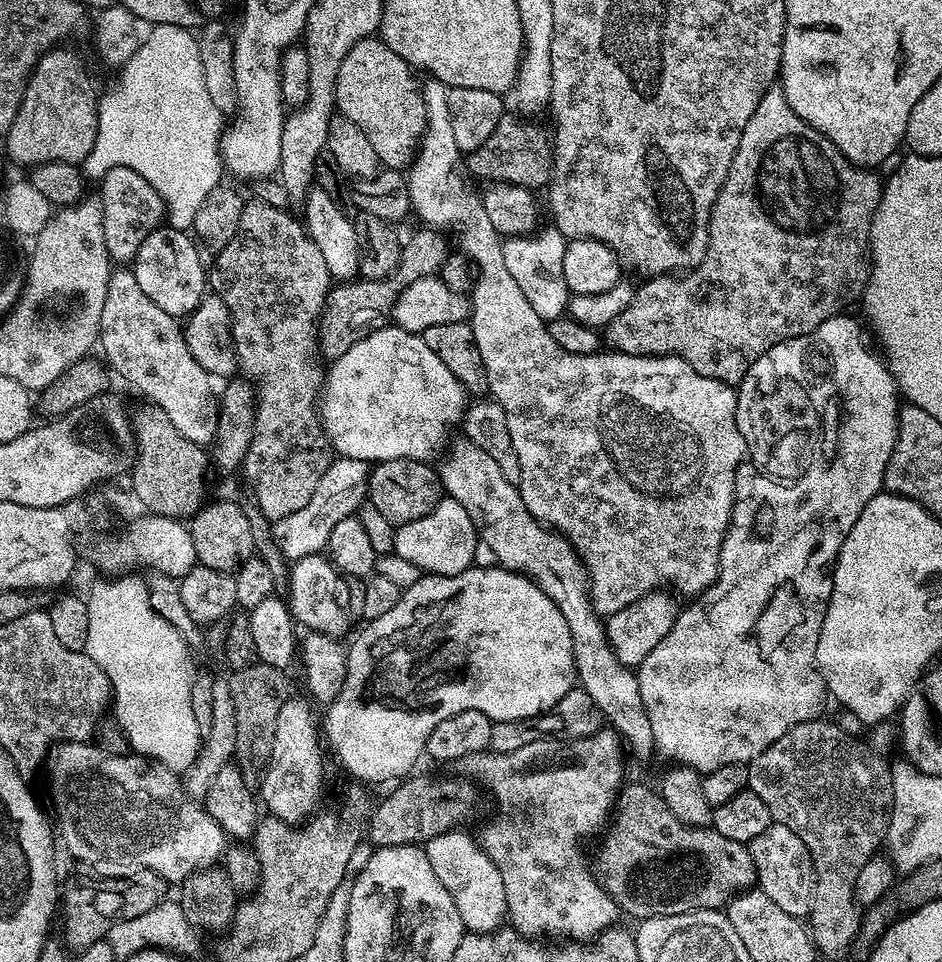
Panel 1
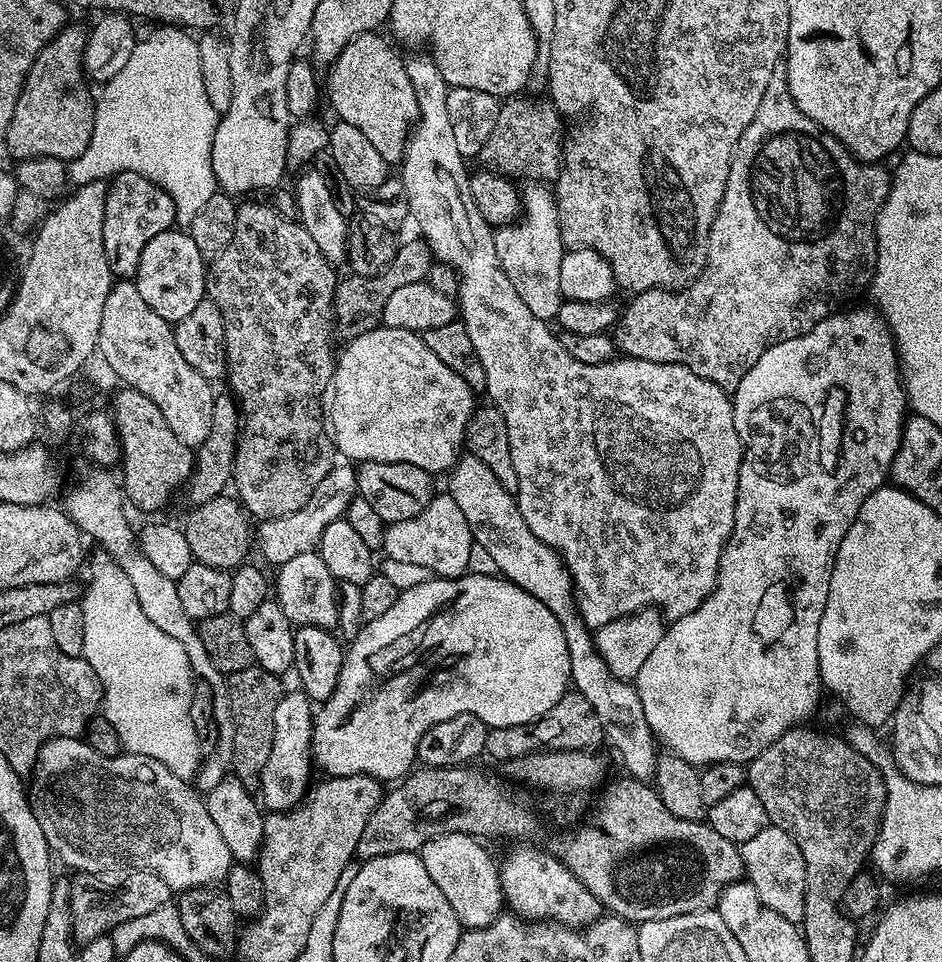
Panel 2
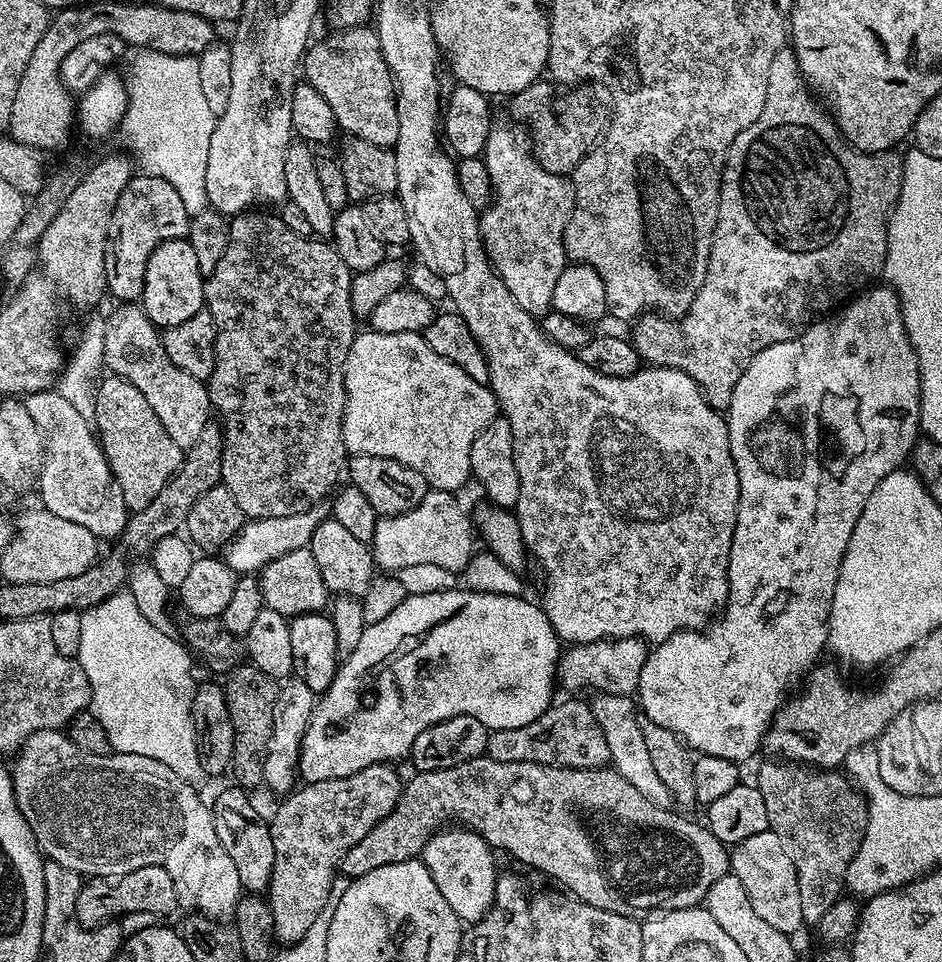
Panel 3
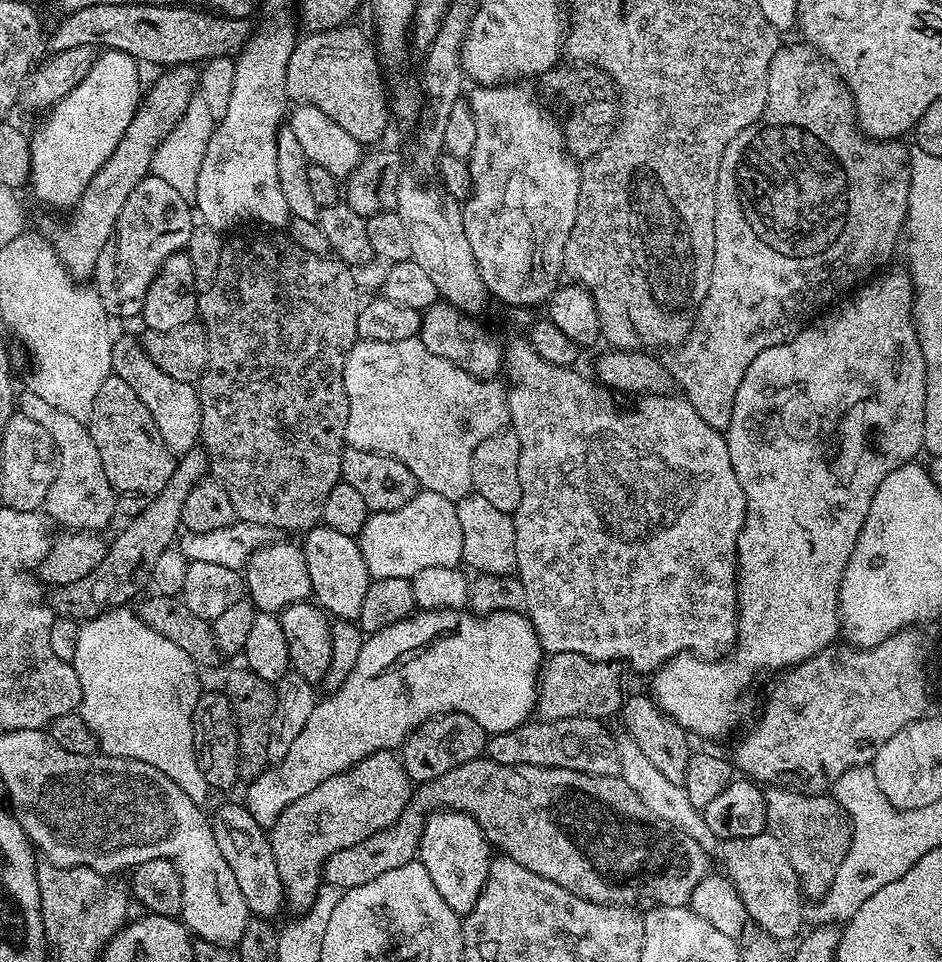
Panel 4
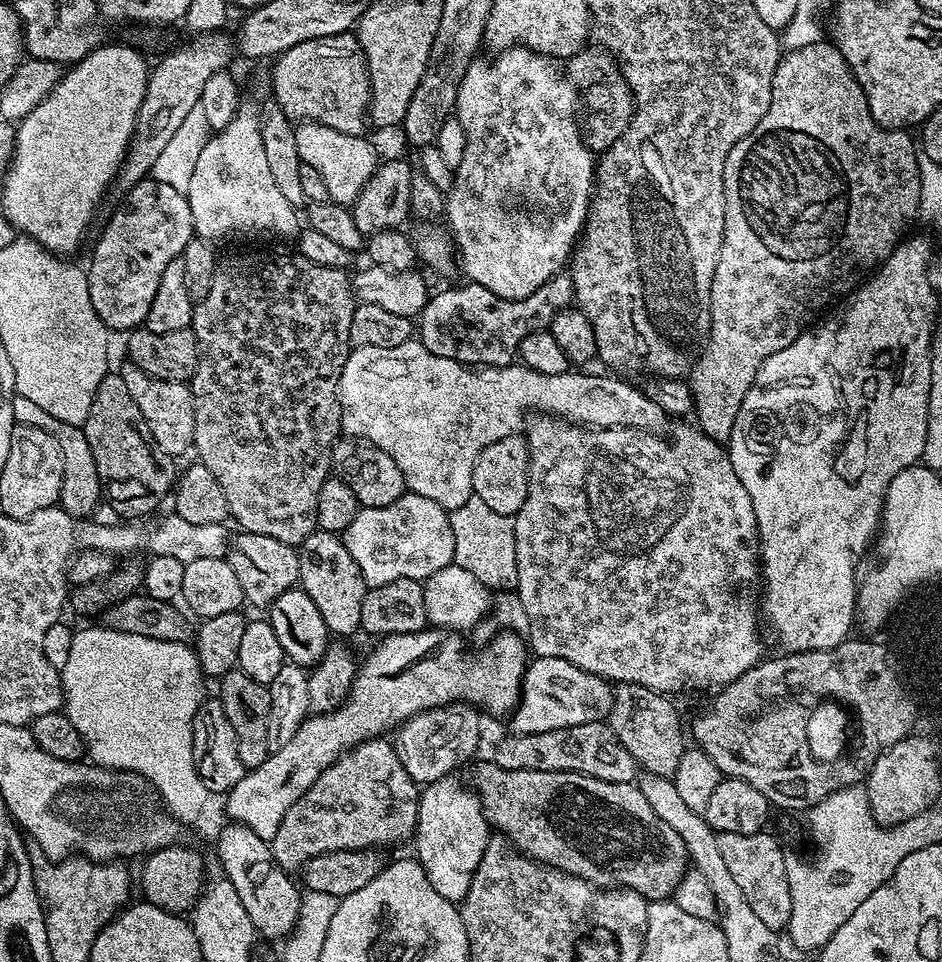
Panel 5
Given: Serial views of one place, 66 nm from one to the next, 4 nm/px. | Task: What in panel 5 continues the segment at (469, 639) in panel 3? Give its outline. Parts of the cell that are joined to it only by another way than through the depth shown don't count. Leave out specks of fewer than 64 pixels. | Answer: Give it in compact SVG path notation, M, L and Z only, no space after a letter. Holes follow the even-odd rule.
M435 626L423 628L421 632L383 637L377 643L380 645L357 667L350 694L340 707L332 712L309 715L308 719L300 723L290 742L279 745L269 754L266 762L262 762L262 766L245 771L244 777L229 787L226 793L227 819L254 830L258 838L270 842L274 834L278 834L278 826L282 826L286 810L290 810L290 806L294 806L294 802L298 802L298 798L302 798L302 794L306 794L306 790L310 790L310 786L318 782L322 770L329 768L343 752L358 746L363 740L383 737L414 714L447 704L463 702L485 713L488 711L492 716L507 717L516 709L516 703L520 700L520 684L524 681L524 670L530 663L530 652L525 641L512 631L504 630L498 635L501 636L494 637L485 648L480 648L477 652L467 652L464 649L459 631Z

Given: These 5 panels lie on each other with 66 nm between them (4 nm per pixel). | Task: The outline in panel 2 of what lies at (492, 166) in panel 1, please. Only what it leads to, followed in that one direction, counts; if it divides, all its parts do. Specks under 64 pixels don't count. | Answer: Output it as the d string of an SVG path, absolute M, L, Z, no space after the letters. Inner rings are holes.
M527 94L508 98L498 110L494 134L482 146L478 157L485 169L509 178L521 176L524 182L552 182L560 173L560 162L566 143L566 124L551 99L531 100Z

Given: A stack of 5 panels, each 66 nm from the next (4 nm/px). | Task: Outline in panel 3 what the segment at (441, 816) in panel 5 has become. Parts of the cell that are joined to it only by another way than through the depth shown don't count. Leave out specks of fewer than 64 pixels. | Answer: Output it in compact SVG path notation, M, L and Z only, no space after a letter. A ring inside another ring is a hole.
M459 826L441 830L430 837L422 853L424 865L430 870L430 878L434 878L438 890L442 890L442 898L446 898L450 910L454 910L462 922L481 920L490 910L498 875L495 858L493 849L480 835Z

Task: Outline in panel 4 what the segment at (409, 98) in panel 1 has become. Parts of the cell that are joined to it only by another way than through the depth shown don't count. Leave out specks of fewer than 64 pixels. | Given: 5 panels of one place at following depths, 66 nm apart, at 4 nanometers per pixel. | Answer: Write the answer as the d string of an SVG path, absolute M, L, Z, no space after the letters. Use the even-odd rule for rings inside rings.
M352 27L314 32L305 35L305 40L304 37L297 39L290 54L290 66L286 66L286 86L293 101L318 106L318 110L322 110L322 114L330 114L330 118L334 118L334 122L338 122L338 126L342 126L342 130L350 134L350 138L357 140L361 146L372 146L368 144L382 139L388 128L390 96L388 100L388 92L384 89L384 76L380 73L382 60L373 37L368 37L360 28Z

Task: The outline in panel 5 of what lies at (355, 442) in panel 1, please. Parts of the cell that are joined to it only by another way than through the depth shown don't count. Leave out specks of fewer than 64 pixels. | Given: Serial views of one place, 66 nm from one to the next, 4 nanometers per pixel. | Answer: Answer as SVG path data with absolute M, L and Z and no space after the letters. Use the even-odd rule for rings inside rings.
M416 338L402 342L402 346L390 346L389 348L383 348L382 346L353 347L349 351L348 361L340 375L340 427L349 437L367 440L378 450L390 454L390 458L394 458L394 462L398 462L398 466L402 470L404 486L407 491L418 494L422 498L430 498L430 502L438 502L438 506L453 510L462 506L472 496L472 471L478 454L482 454L482 450L486 450L486 446L490 446L490 442L498 442L507 436L517 435L525 427L526 419L524 420L524 415L527 414L528 408L532 411L532 414L540 413L555 416L568 421L570 424L578 424L586 428L634 428L649 434L663 433L660 431L664 428L666 414L646 395L643 387L636 385L635 388L634 385L627 384L624 381L627 379L616 374L583 376L580 372L583 371L569 370L562 374L547 376L546 374L538 374L519 362L513 362L501 368L459 364L450 358L438 358L438 354L430 354L430 350L426 350L426 346Z

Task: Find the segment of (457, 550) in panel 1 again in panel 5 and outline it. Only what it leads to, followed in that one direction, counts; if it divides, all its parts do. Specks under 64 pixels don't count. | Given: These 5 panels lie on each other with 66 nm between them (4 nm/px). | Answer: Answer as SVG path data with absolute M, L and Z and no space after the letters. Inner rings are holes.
M405 491L398 502L390 506L360 508L356 517L342 533L350 558L358 562L362 578L369 588L398 582L398 578L425 581L430 574L438 574L454 560L454 534L449 509L430 502L418 494Z

